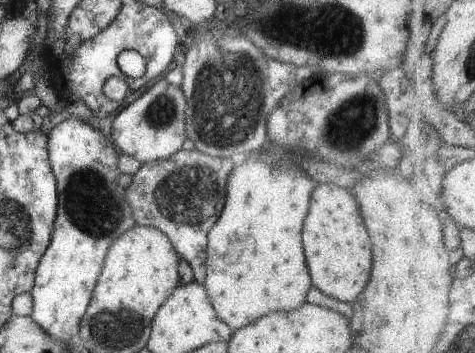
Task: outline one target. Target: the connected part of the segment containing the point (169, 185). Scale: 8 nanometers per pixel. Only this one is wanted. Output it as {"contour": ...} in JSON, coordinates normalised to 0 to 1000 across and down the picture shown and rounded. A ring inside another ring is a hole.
{"contour":[[[379,422],[349,450],[320,456],[297,467],[282,493],[278,518],[265,533],[265,569],[282,598],[282,620],[291,640],[333,646],[362,686],[364,703],[379,731],[389,734],[404,756],[408,799],[429,807],[434,785],[434,700],[438,700],[438,654],[463,615],[478,564],[480,496],[497,462],[484,448],[461,448],[421,433],[421,428]]]}

